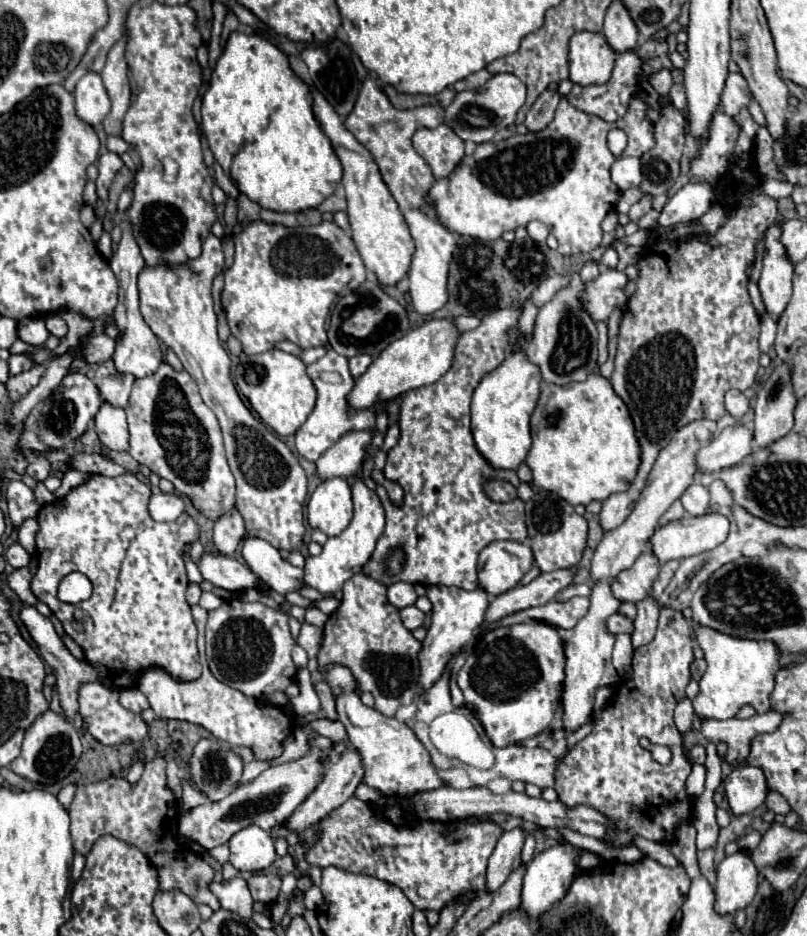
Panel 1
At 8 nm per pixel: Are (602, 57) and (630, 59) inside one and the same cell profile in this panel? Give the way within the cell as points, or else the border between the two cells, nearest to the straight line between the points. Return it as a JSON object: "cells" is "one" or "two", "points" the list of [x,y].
{"cells":"two","points":[[575,84],[589,86],[589,84],[605,84],[605,82],[608,82],[612,76],[616,59],[618,59],[618,53]]}

